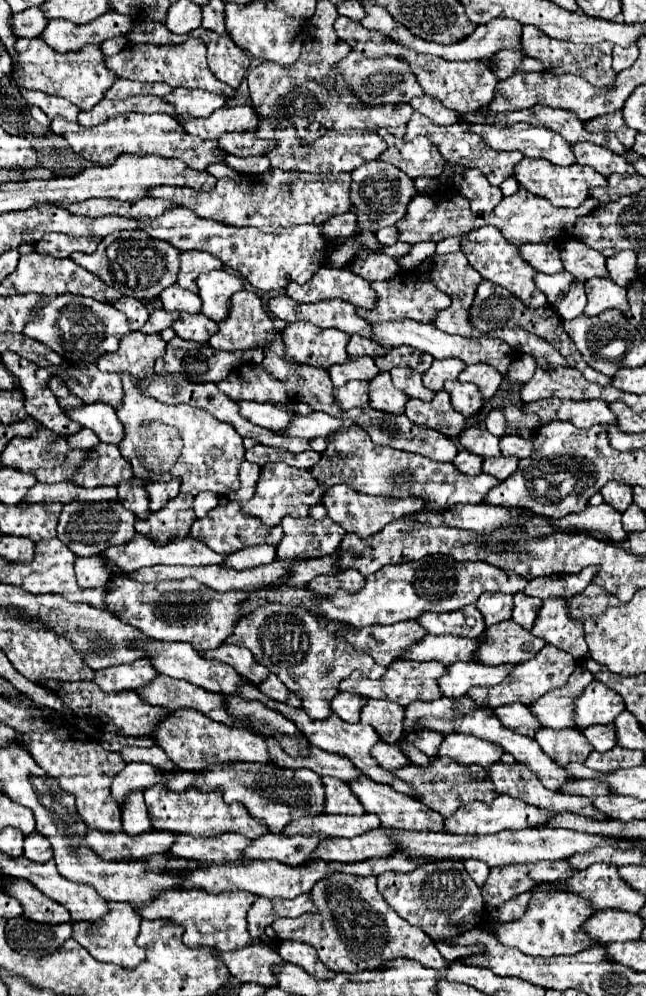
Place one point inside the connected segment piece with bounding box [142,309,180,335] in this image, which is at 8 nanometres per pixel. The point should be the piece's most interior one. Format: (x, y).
(160, 319)

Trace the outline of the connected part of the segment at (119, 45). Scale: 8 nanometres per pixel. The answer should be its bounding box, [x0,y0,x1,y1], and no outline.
[100,37,128,55]

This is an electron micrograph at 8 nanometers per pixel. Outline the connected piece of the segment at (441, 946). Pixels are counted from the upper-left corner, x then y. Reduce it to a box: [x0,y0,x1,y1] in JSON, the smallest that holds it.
[436,939,476,961]

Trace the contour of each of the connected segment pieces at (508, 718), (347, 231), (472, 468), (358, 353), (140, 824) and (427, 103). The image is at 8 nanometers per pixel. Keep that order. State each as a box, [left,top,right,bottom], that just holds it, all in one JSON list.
[[494,703,542,739],[322,211,356,239],[452,449,482,475],[348,335,386,359],[122,791,152,837],[410,95,458,125]]

